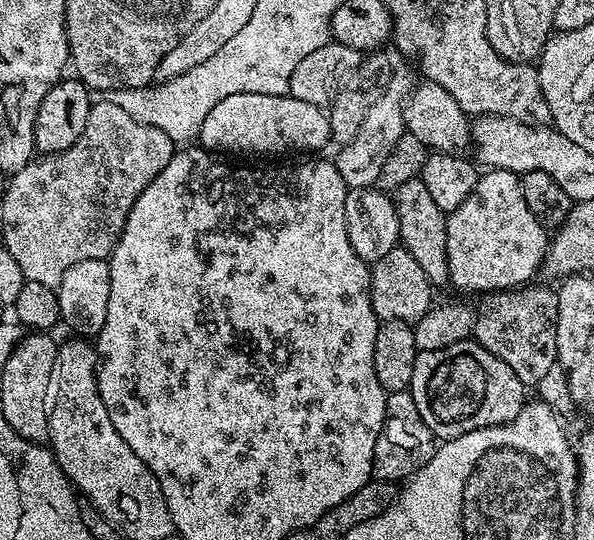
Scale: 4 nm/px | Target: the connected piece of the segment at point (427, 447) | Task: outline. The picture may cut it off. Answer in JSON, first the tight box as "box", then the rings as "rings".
{"box":[373,391,437,482],"rings":[[[410,391],[389,393],[385,403],[385,419],[381,427],[381,435],[377,435],[377,447],[373,447],[374,480],[406,482],[425,463],[431,461],[431,456],[437,448],[437,438],[429,431],[425,419],[421,419],[421,411],[417,411],[417,403],[413,403]]]}

